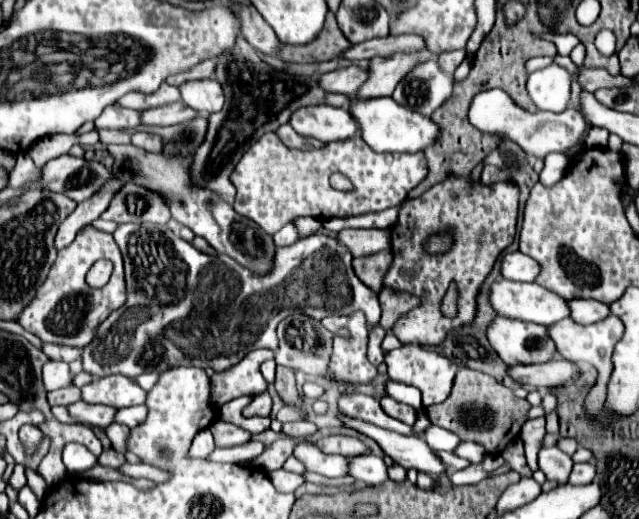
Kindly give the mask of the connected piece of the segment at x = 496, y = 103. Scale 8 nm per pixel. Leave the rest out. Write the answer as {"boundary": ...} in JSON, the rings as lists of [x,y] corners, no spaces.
{"boundary":[[[484,90],[474,96],[468,120],[474,128],[478,128],[484,134],[498,134],[506,136],[512,142],[516,142],[526,154],[532,154],[536,158],[544,158],[550,152],[564,152],[570,146],[578,144],[580,136],[584,134],[584,118],[570,106],[568,110],[554,114],[554,112],[528,112],[514,104],[514,100],[504,90]]]}

